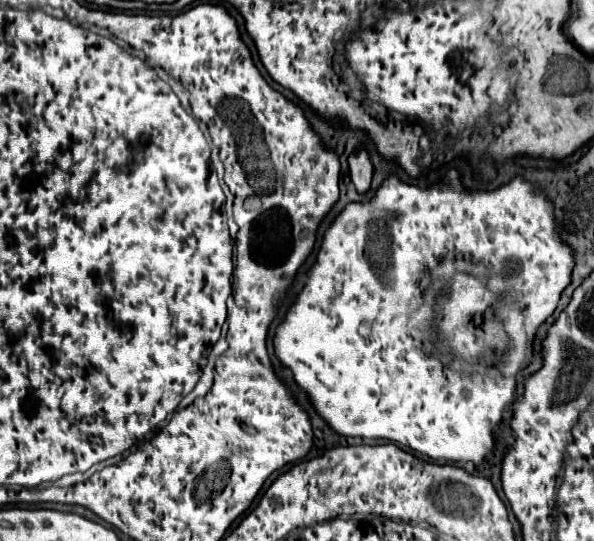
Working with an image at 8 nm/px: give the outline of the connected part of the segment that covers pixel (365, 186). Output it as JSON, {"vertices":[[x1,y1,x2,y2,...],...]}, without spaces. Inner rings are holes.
{"vertices":[[359,151,349,157,349,167,351,167,351,181,355,189,365,195,371,189,371,179,373,179,373,165,369,161,367,151]]}

